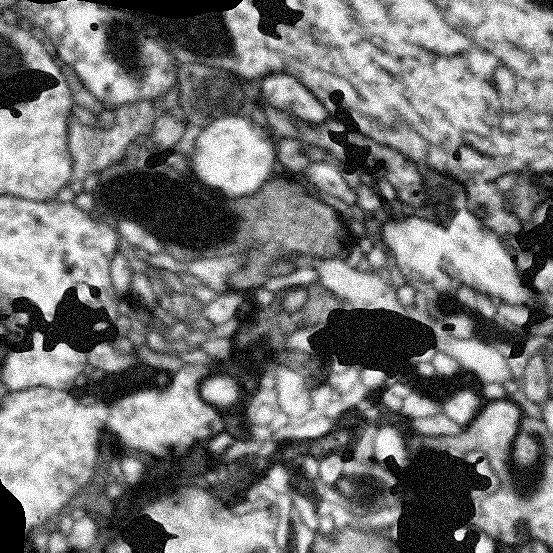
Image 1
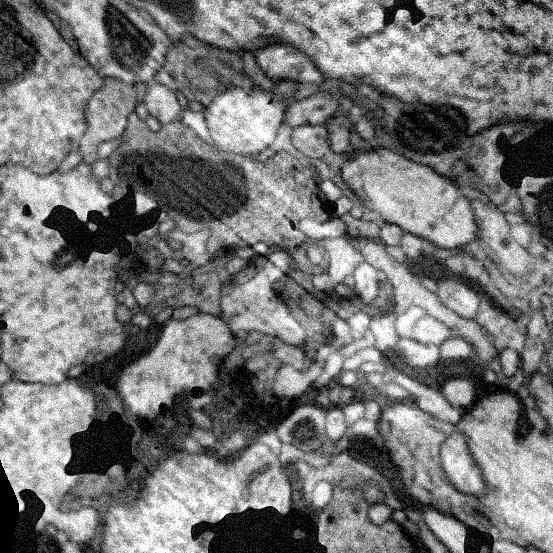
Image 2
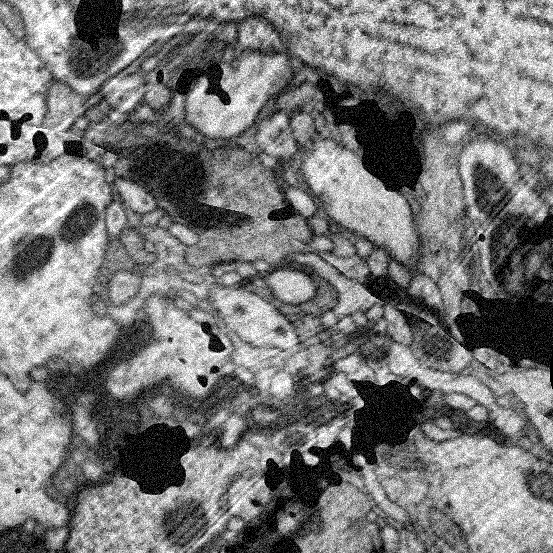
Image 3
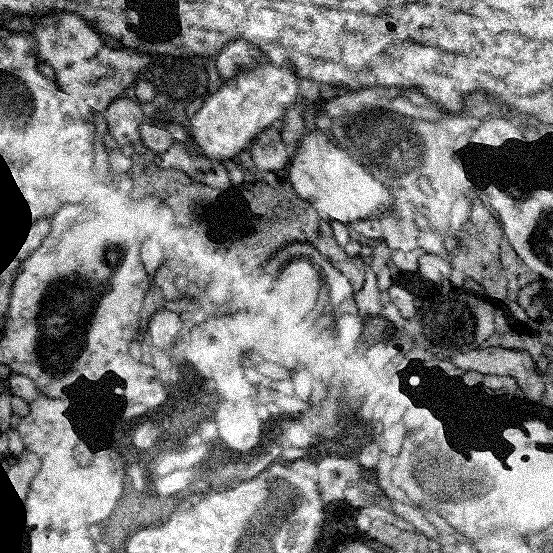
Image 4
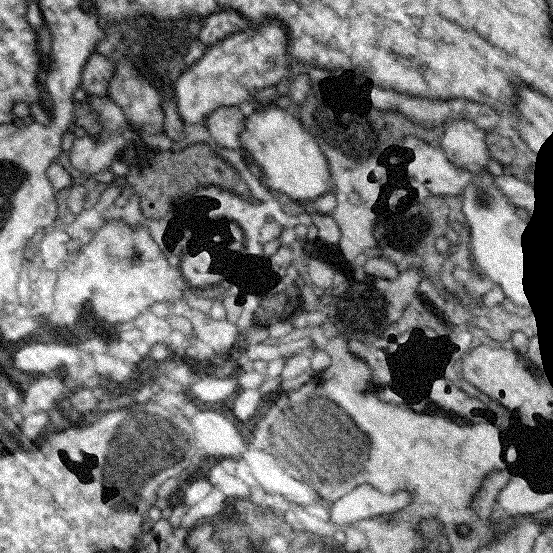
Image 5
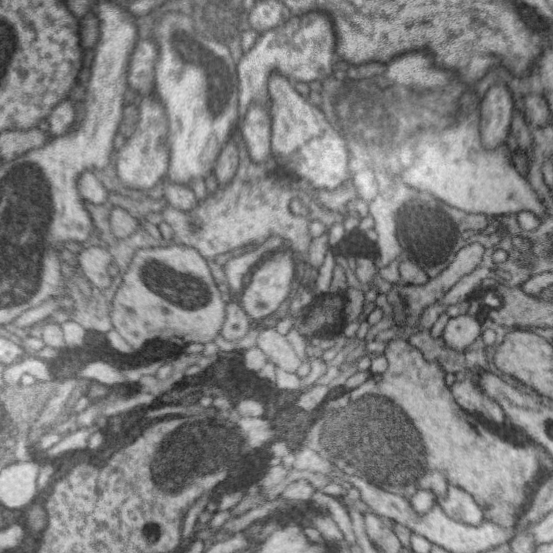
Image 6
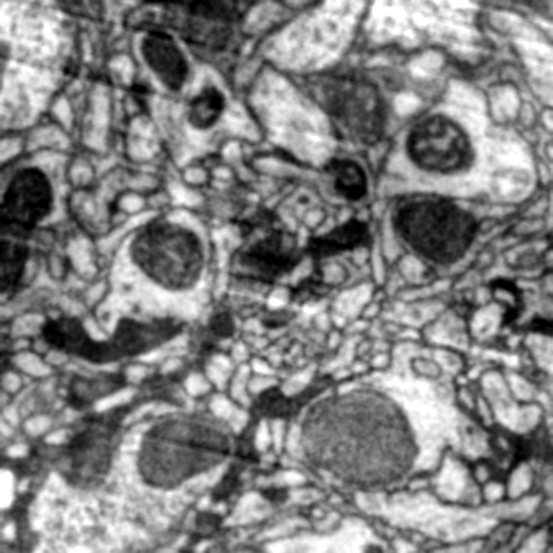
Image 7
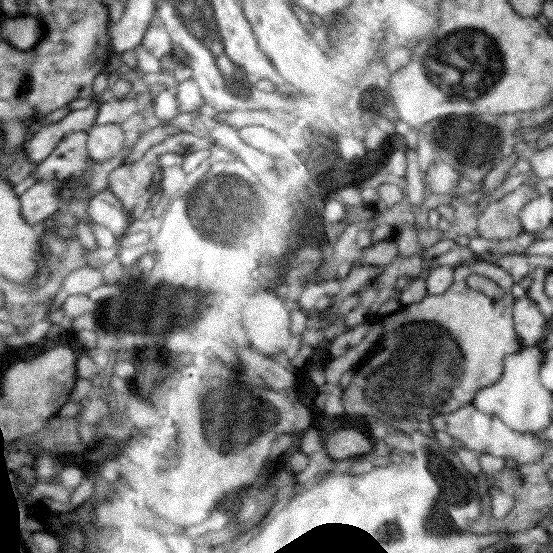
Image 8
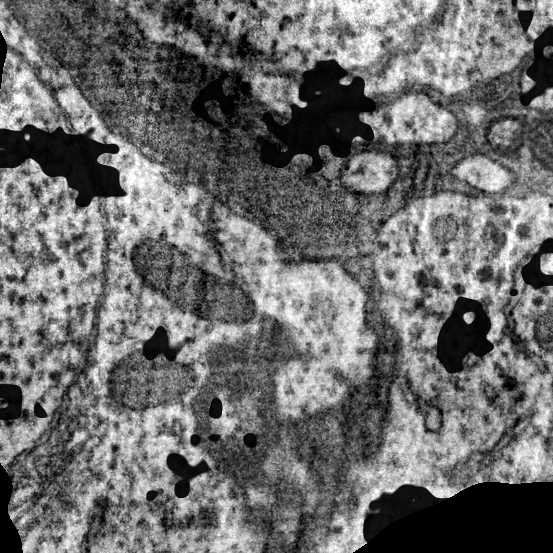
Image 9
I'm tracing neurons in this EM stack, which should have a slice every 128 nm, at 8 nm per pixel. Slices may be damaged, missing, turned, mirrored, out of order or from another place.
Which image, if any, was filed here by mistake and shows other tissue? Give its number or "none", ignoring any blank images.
9

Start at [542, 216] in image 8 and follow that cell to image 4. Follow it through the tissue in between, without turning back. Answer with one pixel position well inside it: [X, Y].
[494, 360]

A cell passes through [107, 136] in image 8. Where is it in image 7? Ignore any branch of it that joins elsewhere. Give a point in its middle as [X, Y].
[80, 173]

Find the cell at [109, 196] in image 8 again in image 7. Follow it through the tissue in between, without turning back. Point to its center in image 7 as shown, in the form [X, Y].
[81, 253]

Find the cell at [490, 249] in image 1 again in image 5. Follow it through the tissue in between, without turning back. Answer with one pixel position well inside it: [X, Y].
[291, 161]

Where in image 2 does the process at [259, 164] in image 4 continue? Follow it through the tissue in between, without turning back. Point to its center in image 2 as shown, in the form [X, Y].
[313, 140]

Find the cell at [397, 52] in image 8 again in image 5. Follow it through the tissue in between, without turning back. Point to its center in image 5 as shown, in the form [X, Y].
[325, 204]

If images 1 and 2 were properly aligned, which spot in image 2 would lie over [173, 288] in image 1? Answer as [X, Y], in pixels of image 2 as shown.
[174, 255]

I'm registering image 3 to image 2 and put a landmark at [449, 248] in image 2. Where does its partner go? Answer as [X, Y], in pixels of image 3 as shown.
[414, 284]

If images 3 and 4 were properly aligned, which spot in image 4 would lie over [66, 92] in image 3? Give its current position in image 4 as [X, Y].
[112, 134]

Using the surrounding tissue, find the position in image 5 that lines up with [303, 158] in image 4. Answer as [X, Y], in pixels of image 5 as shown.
[273, 145]

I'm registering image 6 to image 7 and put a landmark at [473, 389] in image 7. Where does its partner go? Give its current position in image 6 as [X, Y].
[465, 385]

